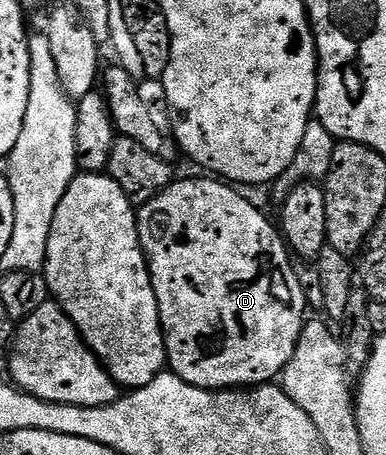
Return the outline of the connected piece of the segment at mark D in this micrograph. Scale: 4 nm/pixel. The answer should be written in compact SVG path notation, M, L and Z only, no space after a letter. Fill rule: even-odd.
M203 177L207 179L183 179L180 181L172 182L171 186L167 187L166 190L162 192L155 199L150 200L149 208L151 211L142 212L141 215L141 238L143 240L143 251L147 254L147 262L151 269L151 279L155 282L155 292L157 293L157 299L159 301L159 316L163 321L163 336L167 338L167 367L175 372L177 377L181 377L181 381L185 381L189 385L194 387L200 387L206 391L226 391L228 389L250 389L253 387L262 387L264 385L270 384L272 381L278 380L282 376L283 371L289 365L289 361L293 357L293 353L297 349L299 344L299 338L303 333L303 328L305 326L305 320L309 315L309 308L306 301L306 293L303 292L300 281L297 279L297 273L295 272L296 264L291 263L293 260L292 252L289 250L282 234L246 199L243 195L238 195L236 188L234 186L228 185L226 182L220 181L215 177Z

